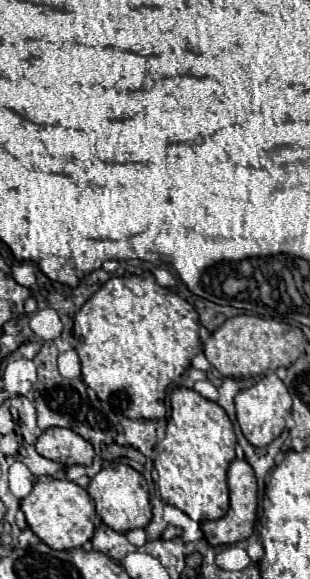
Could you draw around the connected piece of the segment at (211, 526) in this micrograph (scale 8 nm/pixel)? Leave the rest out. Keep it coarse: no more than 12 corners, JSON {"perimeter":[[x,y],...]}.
{"perimeter":[[251,464],[227,470],[229,512],[201,522],[211,546],[247,540],[255,530],[257,478]]}

